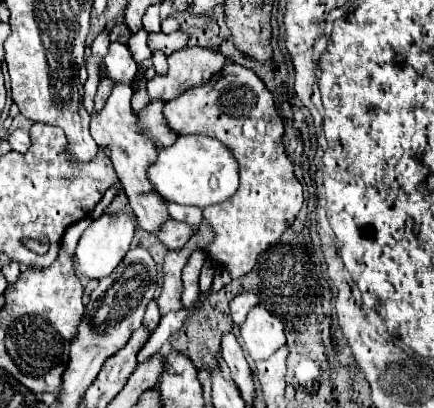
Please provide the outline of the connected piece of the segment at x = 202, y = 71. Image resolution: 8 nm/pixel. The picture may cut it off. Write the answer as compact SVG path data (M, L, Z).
M188 47L174 51L168 57L168 73L154 75L146 83L150 103L160 99L164 103L180 97L186 89L204 85L214 73L224 67L226 59L220 53L202 47Z

